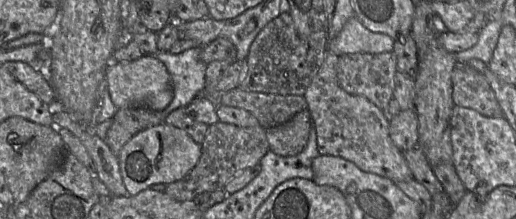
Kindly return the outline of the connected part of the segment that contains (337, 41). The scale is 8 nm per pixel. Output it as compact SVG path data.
M353 16L341 32L329 41L329 49L338 56L354 53L393 52L395 40L387 34L373 32Z

